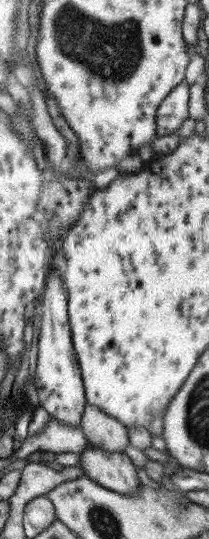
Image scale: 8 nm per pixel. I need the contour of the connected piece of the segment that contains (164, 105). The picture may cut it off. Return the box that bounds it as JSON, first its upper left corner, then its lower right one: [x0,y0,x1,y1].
[155,80,188,137]

